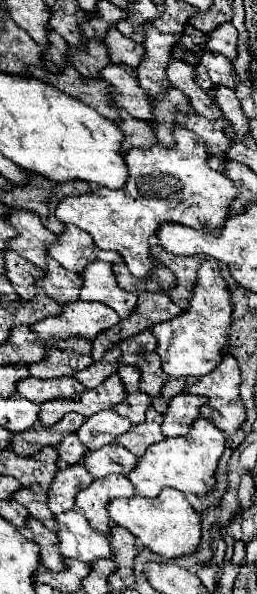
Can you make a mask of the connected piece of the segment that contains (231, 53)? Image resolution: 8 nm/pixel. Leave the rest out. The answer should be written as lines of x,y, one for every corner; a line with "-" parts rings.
222,23
208,33
206,49
218,51
228,59
236,57
236,29
232,23

